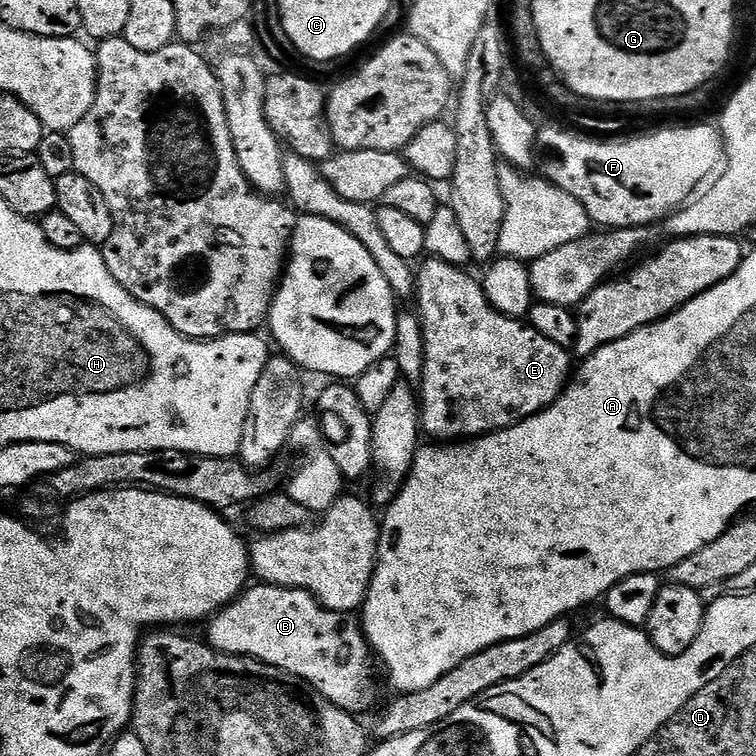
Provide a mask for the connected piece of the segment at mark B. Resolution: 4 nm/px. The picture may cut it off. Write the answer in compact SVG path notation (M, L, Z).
M253 583L211 617L206 627L207 643L219 652L252 656L289 672L350 713L361 714L376 700L377 665L364 637L363 623L351 612L325 608L308 592Z

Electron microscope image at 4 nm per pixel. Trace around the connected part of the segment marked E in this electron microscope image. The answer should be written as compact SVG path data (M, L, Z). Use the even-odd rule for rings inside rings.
M431 258L425 259L419 265L416 274L414 304L417 304L415 307L418 309L420 325L424 331L424 376L418 385L418 399L420 401L420 423L425 437L436 442L456 442L461 438L487 436L489 432L500 432L504 428L514 426L518 422L538 414L543 408L548 408L560 397L564 385L568 383L570 373L574 368L574 363L572 364L573 357L570 355L569 349L558 346L558 342L550 342L550 338L538 334L538 330L534 330L523 319L514 316L503 316L501 312L494 310L494 306L490 306L490 302L486 298L483 283L477 277L475 280L468 273L468 270L454 266L450 262L442 262Z

